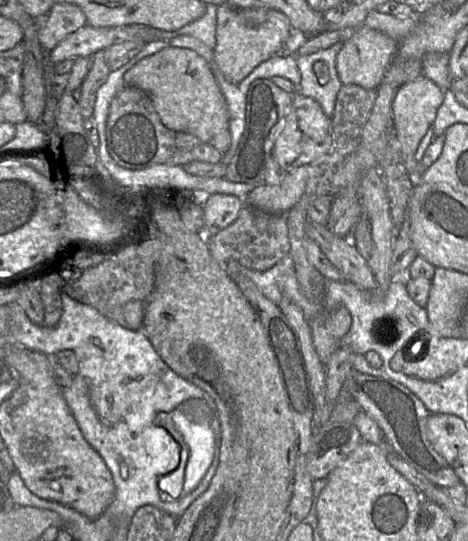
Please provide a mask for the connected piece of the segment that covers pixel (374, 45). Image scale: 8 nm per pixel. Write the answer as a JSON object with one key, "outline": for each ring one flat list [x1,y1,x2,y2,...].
{"outline":[[364,24,360,25,338,52,337,72,340,81,343,85,358,85,364,89,378,88,398,48,397,40]]}

